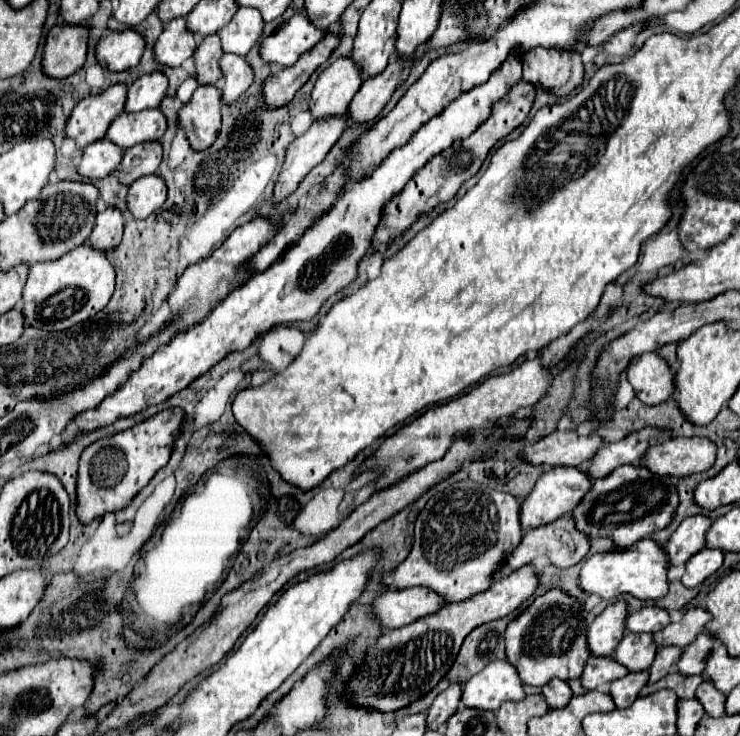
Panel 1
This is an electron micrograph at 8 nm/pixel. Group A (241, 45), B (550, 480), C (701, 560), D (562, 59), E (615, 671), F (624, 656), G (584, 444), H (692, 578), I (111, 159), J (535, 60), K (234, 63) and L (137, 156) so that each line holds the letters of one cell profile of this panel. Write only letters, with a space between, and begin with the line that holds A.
A
B
C H
D J
E
F
G
I
K
L

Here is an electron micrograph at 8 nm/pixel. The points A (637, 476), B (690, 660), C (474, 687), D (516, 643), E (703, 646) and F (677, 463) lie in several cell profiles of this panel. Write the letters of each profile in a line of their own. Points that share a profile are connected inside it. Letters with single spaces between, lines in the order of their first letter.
A
B E
C
D
F

